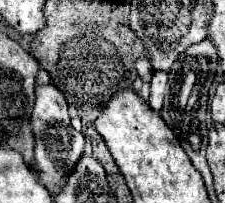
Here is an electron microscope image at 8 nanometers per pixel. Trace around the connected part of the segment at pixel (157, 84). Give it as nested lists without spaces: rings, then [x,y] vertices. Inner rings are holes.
[[[165,71],[153,75],[151,79],[151,99],[149,99],[149,107],[159,111],[163,105],[163,93],[165,93],[165,85],[169,81],[169,75]]]

